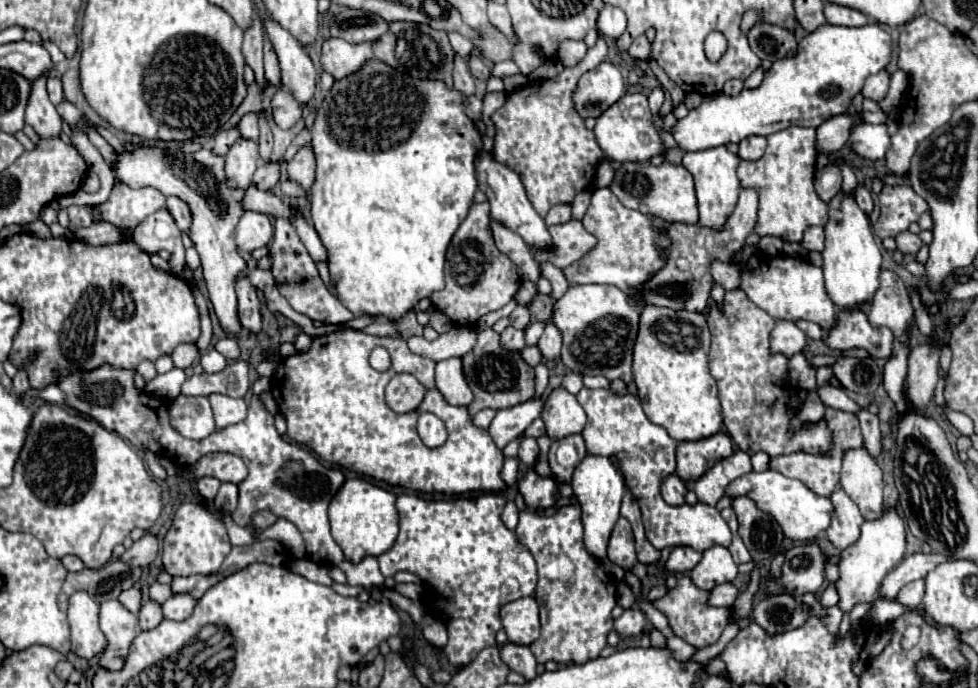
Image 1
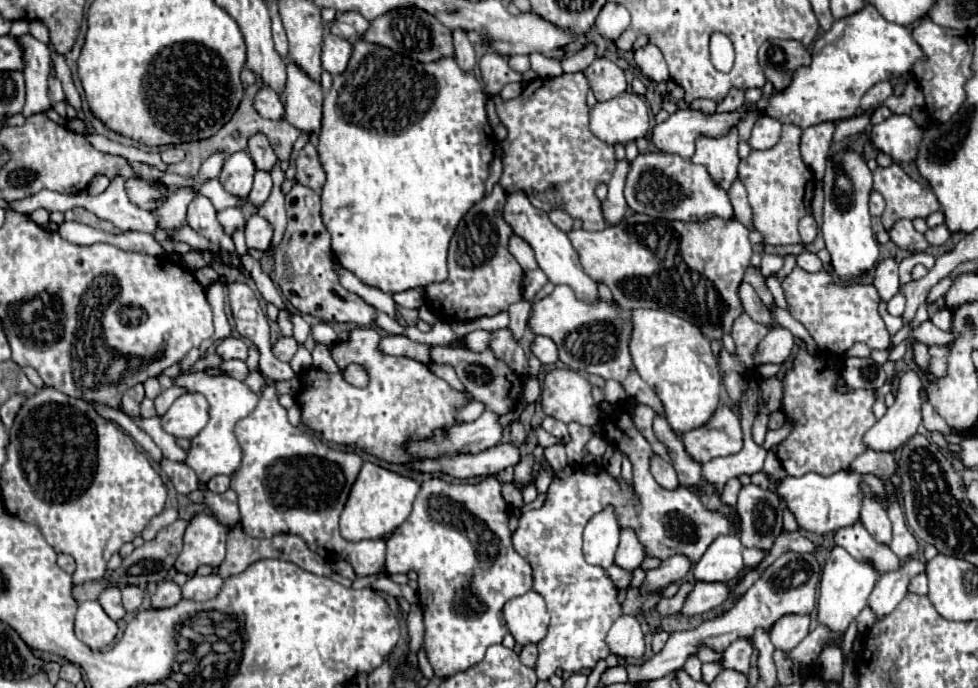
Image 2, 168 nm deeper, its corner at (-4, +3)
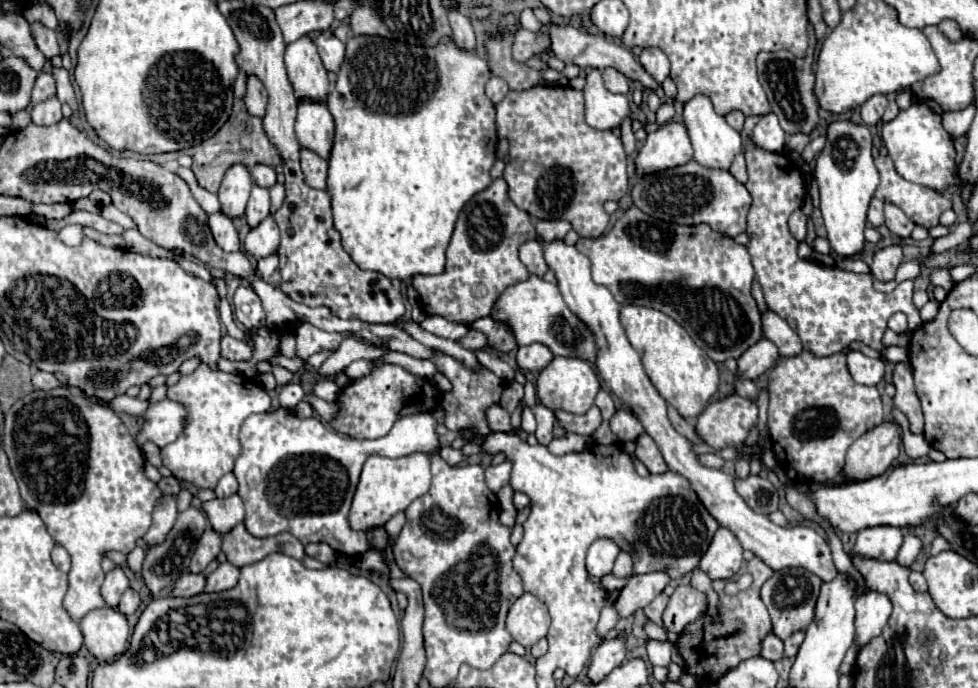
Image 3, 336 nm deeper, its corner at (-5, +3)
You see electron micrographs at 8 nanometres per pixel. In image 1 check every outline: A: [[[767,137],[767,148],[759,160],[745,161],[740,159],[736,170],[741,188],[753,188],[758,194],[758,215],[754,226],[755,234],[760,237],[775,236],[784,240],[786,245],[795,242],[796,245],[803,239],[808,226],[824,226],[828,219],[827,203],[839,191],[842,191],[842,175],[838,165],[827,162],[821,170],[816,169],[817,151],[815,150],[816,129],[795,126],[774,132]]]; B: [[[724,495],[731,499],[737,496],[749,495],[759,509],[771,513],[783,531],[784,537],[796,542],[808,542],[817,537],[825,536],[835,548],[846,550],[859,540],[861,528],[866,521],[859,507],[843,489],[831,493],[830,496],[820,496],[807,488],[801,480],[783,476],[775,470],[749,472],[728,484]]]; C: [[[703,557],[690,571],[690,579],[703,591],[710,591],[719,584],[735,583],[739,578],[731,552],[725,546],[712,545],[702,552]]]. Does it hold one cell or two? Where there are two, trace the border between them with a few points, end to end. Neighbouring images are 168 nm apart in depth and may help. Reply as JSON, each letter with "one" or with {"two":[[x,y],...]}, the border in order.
{"A":{"two":[[816,169],[813,173],[814,191],[826,203]]},"B":{"two":[[831,495],[830,499],[833,502],[834,511],[830,524],[824,534]]},"C":"one"}

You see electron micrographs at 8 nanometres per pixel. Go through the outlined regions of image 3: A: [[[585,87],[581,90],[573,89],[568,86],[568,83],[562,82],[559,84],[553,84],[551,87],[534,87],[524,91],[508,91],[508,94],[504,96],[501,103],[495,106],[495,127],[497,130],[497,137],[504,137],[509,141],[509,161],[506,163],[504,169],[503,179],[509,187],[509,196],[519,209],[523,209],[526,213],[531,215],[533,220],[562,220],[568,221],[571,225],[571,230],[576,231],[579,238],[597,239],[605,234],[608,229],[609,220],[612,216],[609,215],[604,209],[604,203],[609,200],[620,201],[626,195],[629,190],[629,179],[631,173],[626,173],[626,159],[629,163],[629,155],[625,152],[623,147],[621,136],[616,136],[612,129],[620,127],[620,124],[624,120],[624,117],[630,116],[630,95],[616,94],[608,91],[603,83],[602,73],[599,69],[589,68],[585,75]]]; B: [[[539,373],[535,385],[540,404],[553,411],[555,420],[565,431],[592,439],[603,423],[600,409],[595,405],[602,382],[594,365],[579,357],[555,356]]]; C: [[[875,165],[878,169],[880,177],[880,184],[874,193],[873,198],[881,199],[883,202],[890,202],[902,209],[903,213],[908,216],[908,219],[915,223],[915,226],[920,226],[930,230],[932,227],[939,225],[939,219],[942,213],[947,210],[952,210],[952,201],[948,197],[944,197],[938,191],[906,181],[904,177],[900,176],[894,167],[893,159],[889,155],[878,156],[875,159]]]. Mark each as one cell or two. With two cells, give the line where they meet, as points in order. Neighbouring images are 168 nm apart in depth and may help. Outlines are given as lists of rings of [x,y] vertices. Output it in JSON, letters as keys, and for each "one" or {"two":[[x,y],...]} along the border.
{"A":{"two":[[583,90],[585,122],[594,128],[611,130]]},"B":{"two":[[594,405],[586,412],[579,414],[564,411],[561,408],[553,411]]},"C":"one"}

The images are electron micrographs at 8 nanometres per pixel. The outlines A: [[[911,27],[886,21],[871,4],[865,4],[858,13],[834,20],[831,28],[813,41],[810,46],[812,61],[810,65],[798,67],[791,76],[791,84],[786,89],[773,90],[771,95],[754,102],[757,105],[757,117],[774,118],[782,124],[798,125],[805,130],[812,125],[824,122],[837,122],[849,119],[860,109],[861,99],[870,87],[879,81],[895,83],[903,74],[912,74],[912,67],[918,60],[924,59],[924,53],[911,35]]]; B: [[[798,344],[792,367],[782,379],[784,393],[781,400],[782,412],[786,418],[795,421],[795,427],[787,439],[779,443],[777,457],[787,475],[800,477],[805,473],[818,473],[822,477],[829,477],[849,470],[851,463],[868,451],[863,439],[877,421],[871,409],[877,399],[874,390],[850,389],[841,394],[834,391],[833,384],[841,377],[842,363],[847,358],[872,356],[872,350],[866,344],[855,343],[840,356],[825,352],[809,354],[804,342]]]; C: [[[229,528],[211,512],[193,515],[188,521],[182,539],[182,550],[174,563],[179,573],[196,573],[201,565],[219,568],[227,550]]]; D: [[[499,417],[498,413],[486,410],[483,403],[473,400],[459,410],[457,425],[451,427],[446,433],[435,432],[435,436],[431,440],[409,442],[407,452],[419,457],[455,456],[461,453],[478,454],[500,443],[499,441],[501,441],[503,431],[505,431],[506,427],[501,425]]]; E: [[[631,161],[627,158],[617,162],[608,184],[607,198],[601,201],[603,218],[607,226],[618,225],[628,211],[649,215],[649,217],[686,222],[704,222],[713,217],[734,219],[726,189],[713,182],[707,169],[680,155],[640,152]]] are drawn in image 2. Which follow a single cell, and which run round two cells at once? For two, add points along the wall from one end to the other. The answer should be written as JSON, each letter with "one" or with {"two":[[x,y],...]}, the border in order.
{"A":"one","B":"one","C":"one","D":{"two":[[486,410],[472,421],[458,422]]},"E":{"two":[[630,161],[623,187],[624,201],[629,210]]}}

